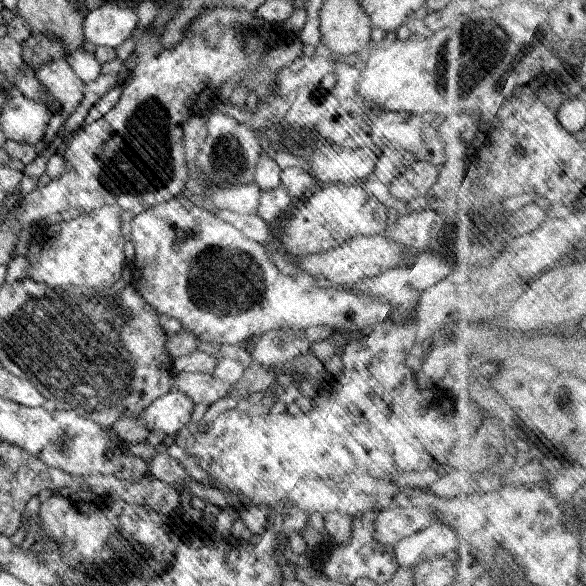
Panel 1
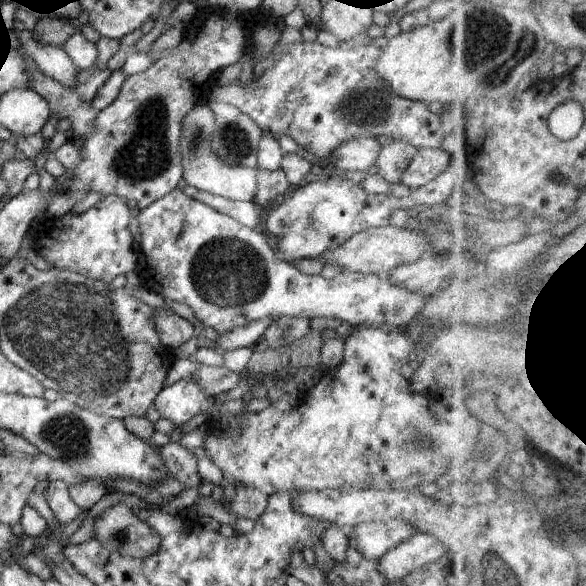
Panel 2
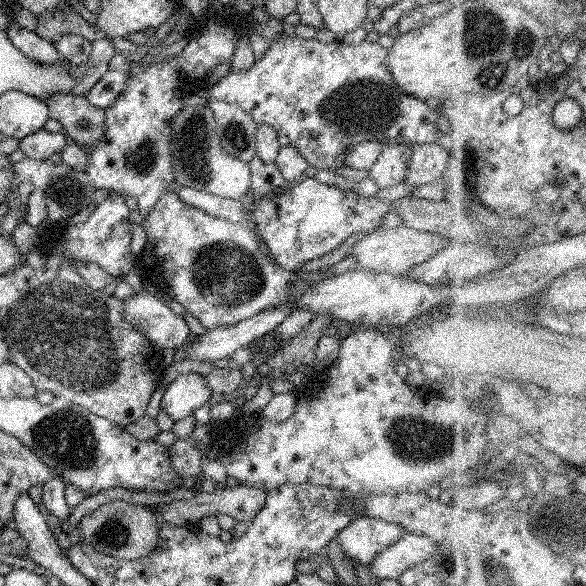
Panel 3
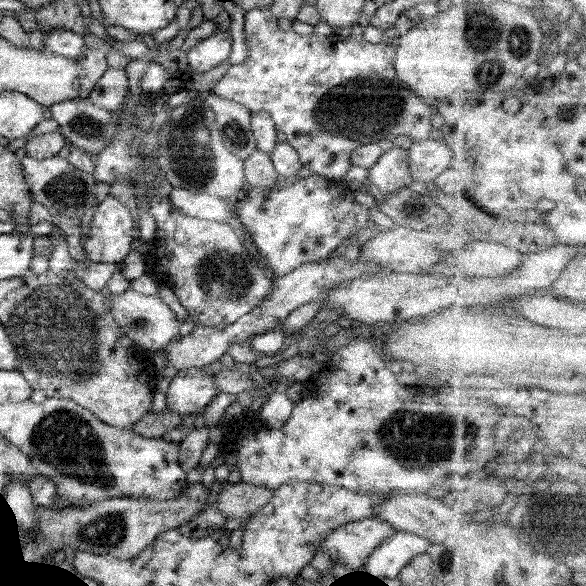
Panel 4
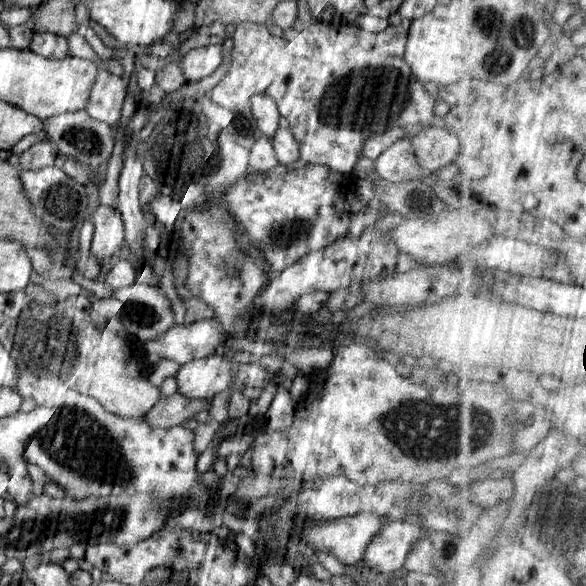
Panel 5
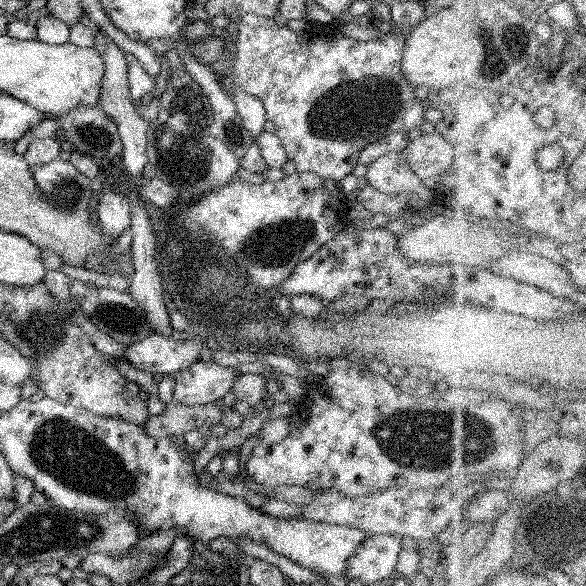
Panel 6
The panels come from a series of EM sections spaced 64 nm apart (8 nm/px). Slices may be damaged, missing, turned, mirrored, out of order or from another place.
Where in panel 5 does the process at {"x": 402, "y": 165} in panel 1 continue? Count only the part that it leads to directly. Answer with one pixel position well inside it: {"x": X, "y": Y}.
{"x": 398, "y": 165}

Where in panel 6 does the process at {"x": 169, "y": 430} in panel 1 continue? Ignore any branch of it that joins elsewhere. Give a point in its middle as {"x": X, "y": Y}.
{"x": 202, "y": 383}

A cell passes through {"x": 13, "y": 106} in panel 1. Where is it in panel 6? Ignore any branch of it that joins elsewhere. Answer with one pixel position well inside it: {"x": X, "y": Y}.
{"x": 1, "y": 117}

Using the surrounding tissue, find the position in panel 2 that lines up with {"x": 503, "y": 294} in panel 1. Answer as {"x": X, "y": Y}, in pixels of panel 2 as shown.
{"x": 498, "y": 304}

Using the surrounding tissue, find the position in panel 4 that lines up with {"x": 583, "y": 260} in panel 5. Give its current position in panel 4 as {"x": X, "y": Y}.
{"x": 576, "y": 269}

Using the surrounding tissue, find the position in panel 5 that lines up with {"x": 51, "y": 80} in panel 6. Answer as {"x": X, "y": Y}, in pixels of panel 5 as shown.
{"x": 44, "y": 89}

